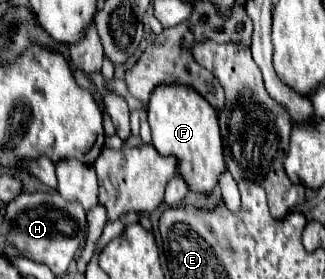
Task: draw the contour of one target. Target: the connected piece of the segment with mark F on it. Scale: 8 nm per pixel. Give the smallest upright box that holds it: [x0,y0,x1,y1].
[148,88,226,192]

